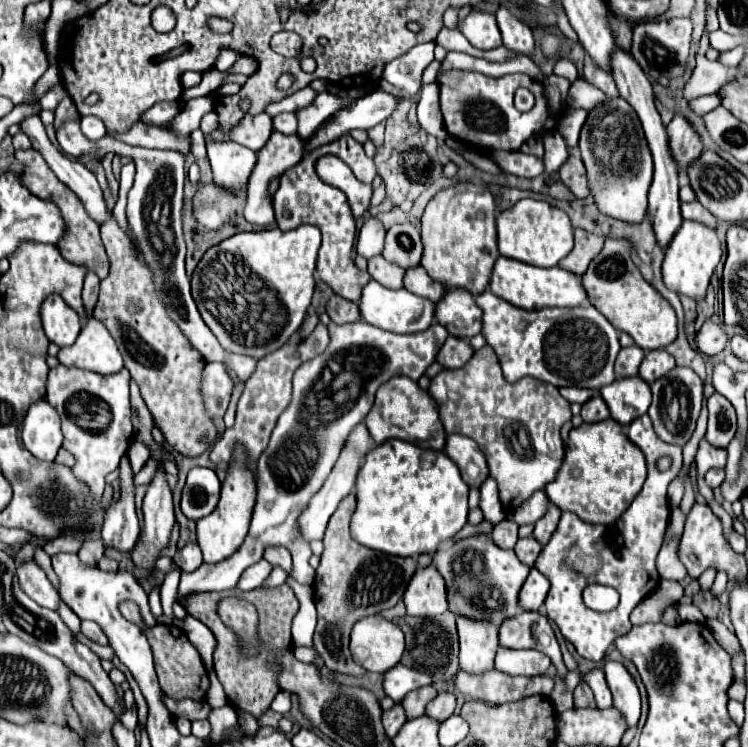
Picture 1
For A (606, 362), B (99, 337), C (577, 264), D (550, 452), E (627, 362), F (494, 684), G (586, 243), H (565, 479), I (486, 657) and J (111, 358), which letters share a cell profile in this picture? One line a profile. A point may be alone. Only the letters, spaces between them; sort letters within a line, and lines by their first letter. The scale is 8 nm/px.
A
B J
C G
D
E
F
H
I

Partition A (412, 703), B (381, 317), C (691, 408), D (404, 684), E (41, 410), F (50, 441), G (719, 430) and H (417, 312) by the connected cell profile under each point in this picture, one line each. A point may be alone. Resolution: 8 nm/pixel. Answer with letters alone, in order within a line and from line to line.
A
B H
C
D
E F
G

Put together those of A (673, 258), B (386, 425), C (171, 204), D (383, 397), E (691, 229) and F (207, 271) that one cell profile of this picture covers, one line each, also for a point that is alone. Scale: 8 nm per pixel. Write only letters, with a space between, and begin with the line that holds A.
A E
B D
C
F

